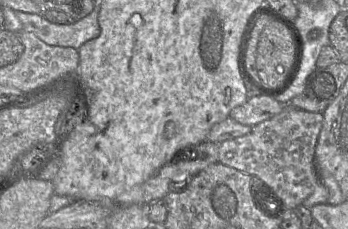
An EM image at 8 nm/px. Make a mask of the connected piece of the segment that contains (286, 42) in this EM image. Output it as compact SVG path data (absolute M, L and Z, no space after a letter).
M267 22L257 44L259 81L271 89L283 88L293 72L297 57L298 43L293 32L281 22Z

